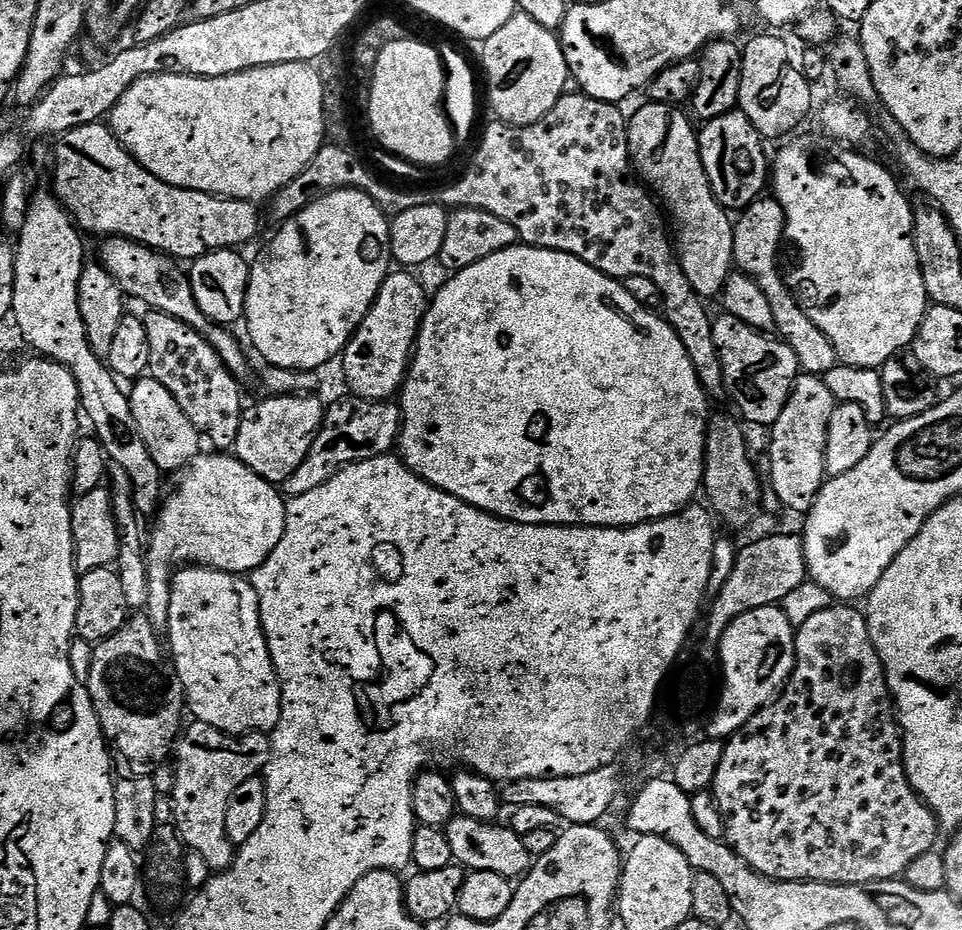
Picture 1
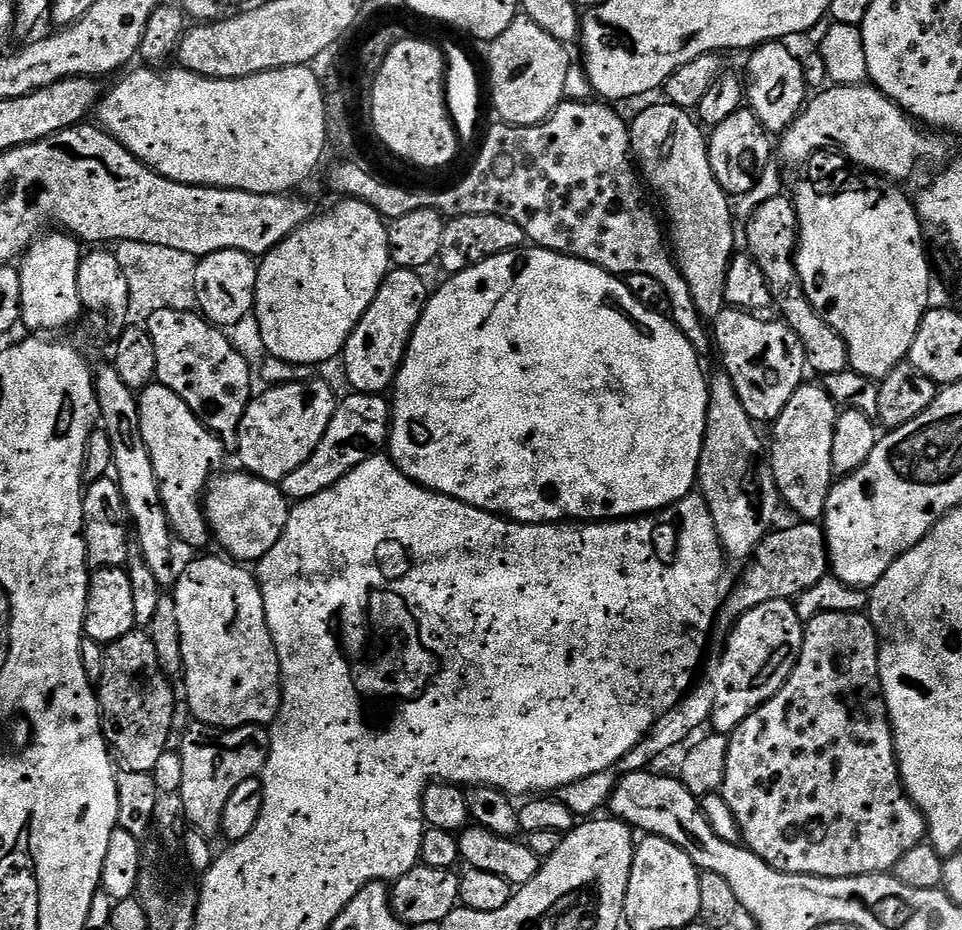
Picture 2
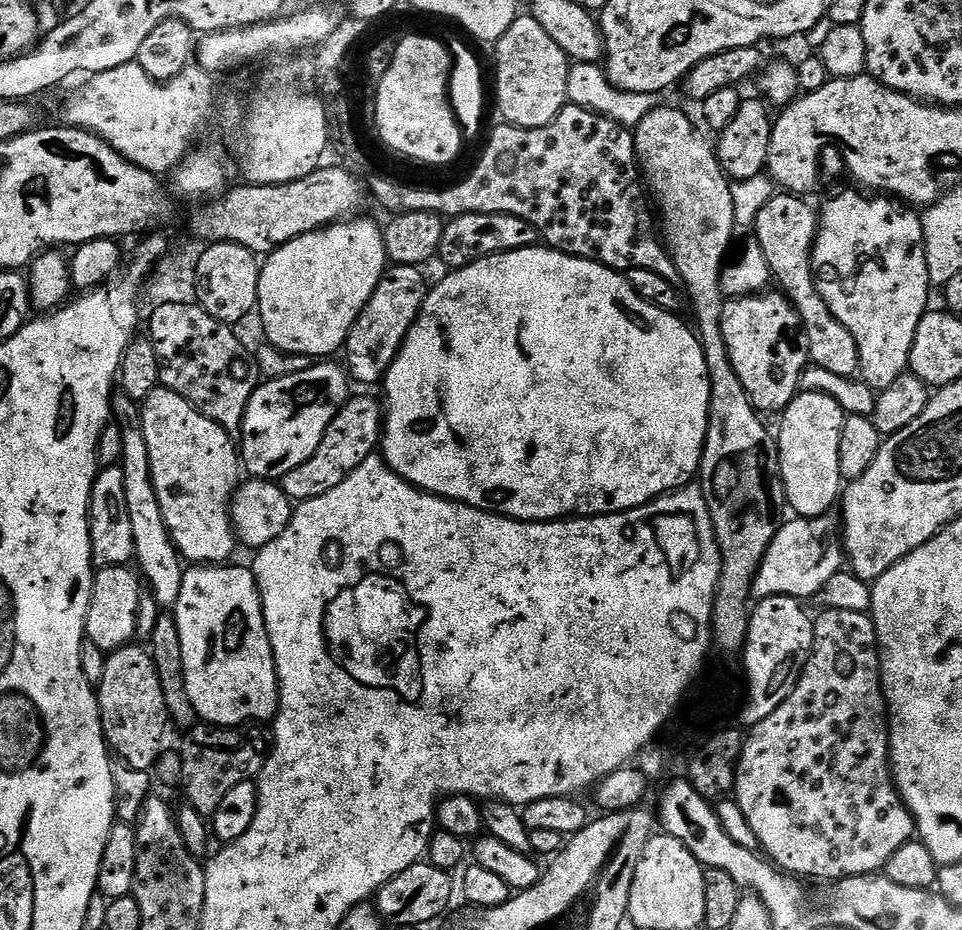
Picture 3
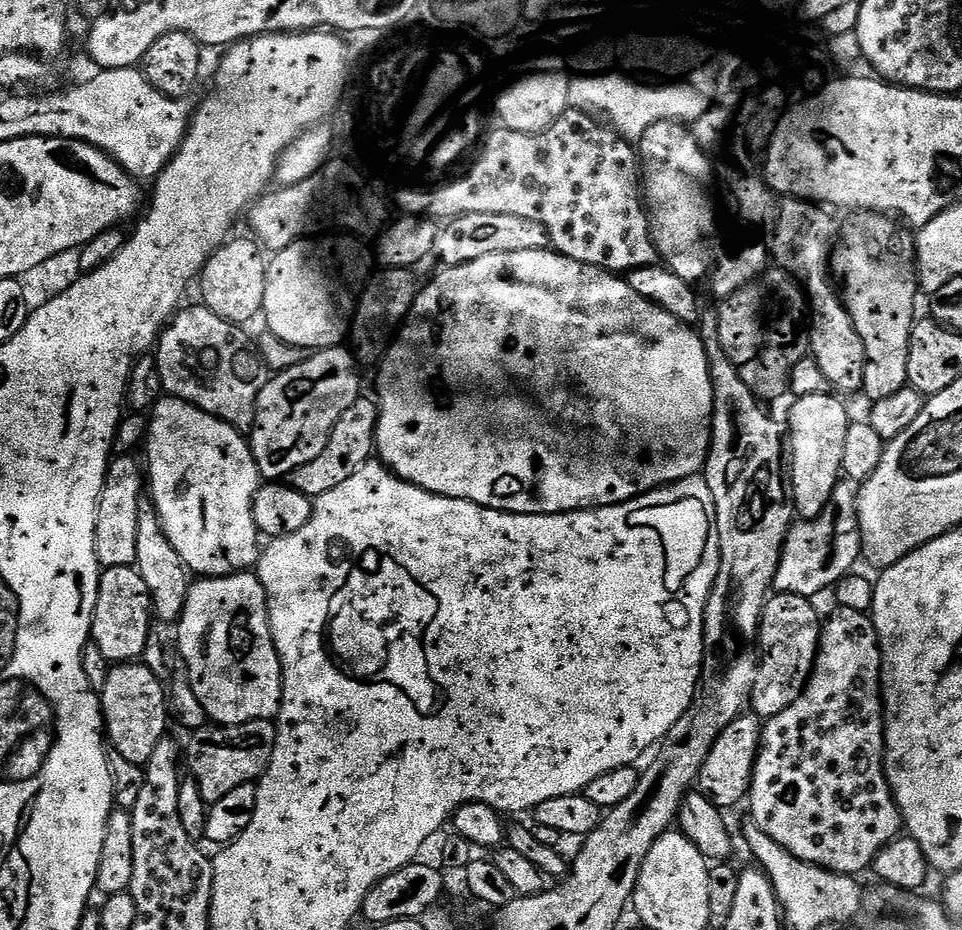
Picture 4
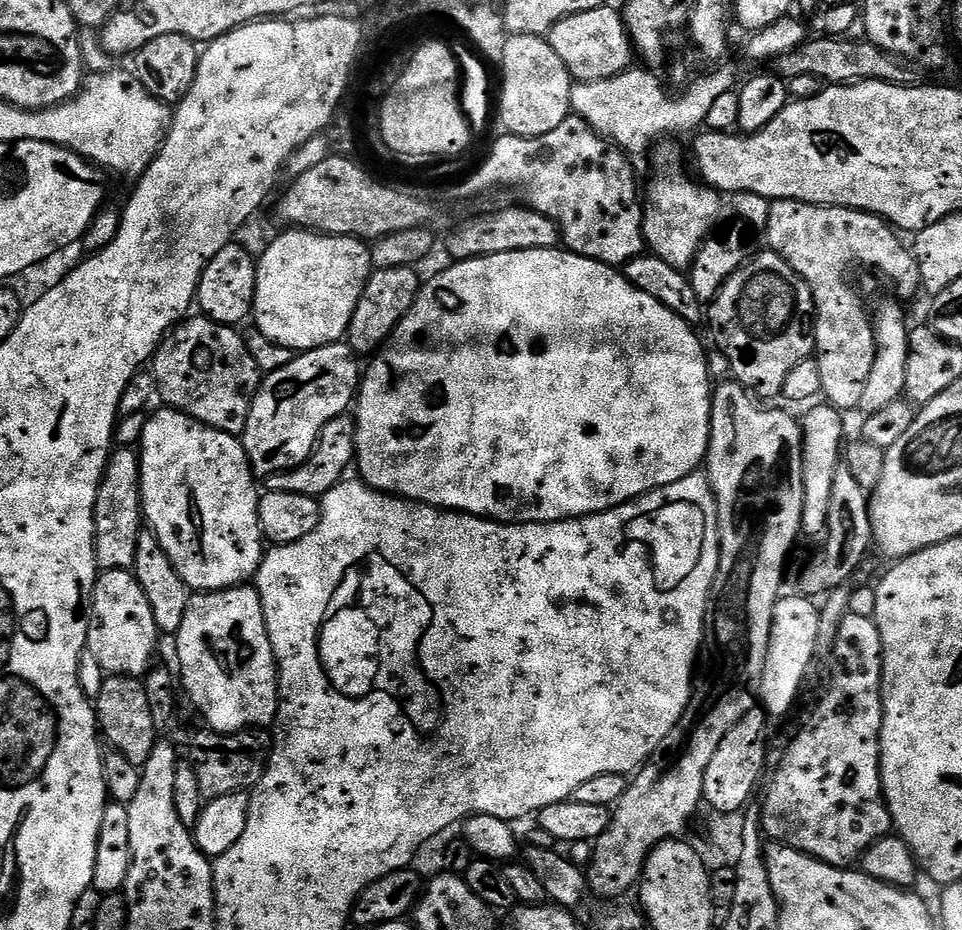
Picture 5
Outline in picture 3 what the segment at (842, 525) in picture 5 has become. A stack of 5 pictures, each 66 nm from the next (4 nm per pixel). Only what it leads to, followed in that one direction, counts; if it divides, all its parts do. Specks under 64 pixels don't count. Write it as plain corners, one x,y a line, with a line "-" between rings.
835,515
815,516
809,520
791,518
779,525
762,558
760,568
752,583
753,601
759,602
775,596
792,596
804,602
818,595
830,578
845,567
846,557
842,547
842,524

